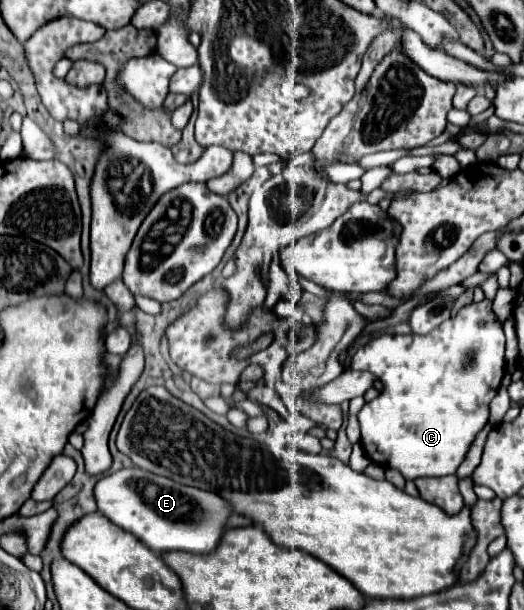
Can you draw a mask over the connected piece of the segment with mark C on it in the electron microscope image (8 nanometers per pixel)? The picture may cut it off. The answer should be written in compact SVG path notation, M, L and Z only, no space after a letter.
M488 299L480 301L480 303L470 303L470 305L464 305L452 319L448 319L446 323L442 323L440 327L436 327L432 333L428 335L380 335L380 337L374 337L370 339L366 345L362 345L354 357L352 357L352 369L364 369L364 371L370 371L374 375L378 375L378 379L382 381L382 391L380 395L366 403L360 413L358 413L358 421L360 421L360 431L362 431L362 447L368 455L370 461L378 463L378 465L384 465L384 467L390 467L390 469L398 469L404 479L416 479L416 477L444 477L444 475L452 475L456 473L456 469L460 467L460 463L466 459L466 453L470 449L470 445L474 443L474 439L478 437L478 433L486 427L488 423L488 405L490 401L494 399L498 387L500 387L500 381L504 377L504 365L506 365L506 359L504 359L504 331L502 331L502 323L496 319L494 311L492 311L492 303Z

